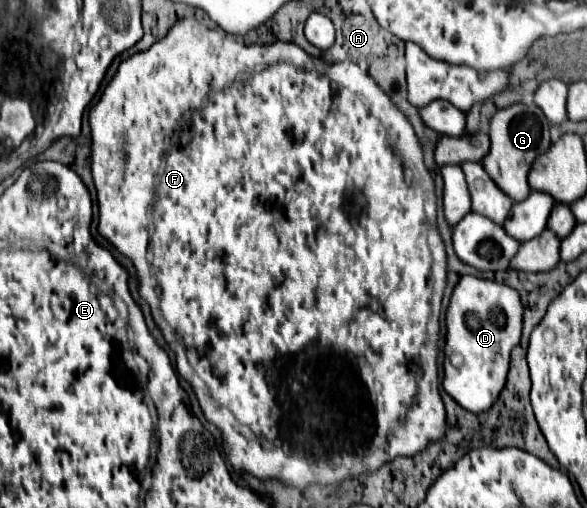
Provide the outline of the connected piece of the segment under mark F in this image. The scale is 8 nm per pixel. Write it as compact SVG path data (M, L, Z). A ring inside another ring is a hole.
M179 18L165 38L119 64L119 70L105 88L101 100L89 112L91 174L99 198L97 230L133 262L139 278L139 294L149 304L155 324L165 338L167 320L173 330L171 346L175 348L181 344L185 350L181 352L183 358L177 362L177 370L191 384L206 420L221 431L225 454L235 472L251 474L259 480L279 480L287 486L297 486L299 490L305 490L309 484L339 486L343 480L351 478L353 472L371 474L377 466L391 462L395 456L415 456L431 442L441 440L447 430L447 414L437 378L437 344L443 290L447 284L447 254L437 228L435 182L423 164L423 148L419 138L415 138L409 118L393 106L389 94L385 94L375 82L365 90L365 98L355 92L357 88L349 88L349 66L354 63L325 64L307 54L301 46L287 42L251 46L257 48L247 48L229 34L211 30L195 18ZM277 60L295 66L267 66ZM129 168L133 168L131 184ZM267 386L271 386L273 392L267 392ZM311 406L323 406L323 430L321 418Z

